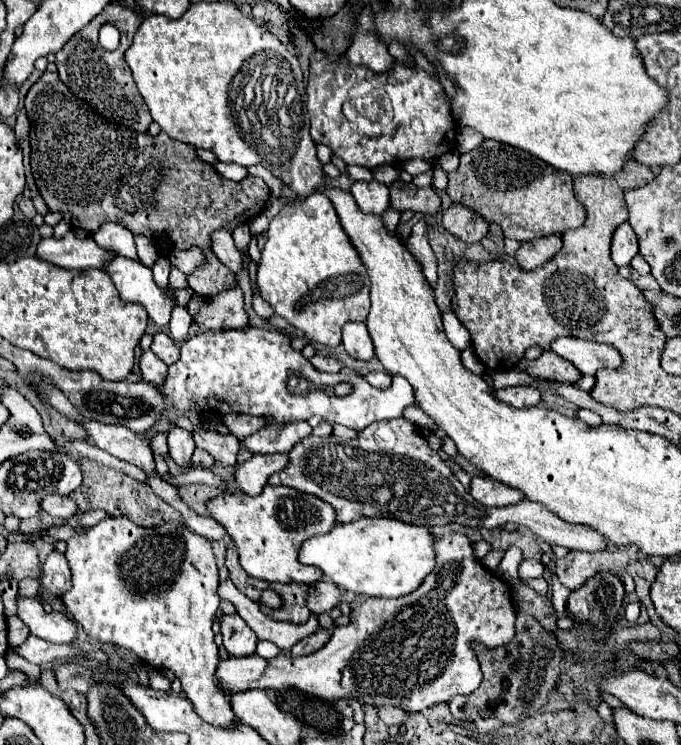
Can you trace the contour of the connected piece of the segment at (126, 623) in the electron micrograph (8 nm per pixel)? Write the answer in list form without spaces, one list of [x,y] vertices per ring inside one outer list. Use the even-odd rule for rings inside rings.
[[[119,516],[107,518],[85,534],[67,542],[65,558],[73,572],[73,586],[63,594],[63,604],[73,620],[99,642],[113,642],[131,650],[155,670],[171,670],[183,684],[183,692],[193,702],[203,720],[215,726],[231,726],[237,718],[231,712],[229,698],[217,686],[215,666],[219,662],[217,644],[213,642],[213,620],[219,608],[217,566],[211,542],[179,522],[165,522],[153,528],[141,528],[133,520]]]

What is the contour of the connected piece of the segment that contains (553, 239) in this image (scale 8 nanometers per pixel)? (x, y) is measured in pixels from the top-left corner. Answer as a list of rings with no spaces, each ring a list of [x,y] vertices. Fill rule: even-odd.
[[[551,234],[521,244],[521,248],[515,254],[515,260],[523,270],[533,270],[543,266],[547,260],[551,260],[559,250],[561,250],[561,236]]]

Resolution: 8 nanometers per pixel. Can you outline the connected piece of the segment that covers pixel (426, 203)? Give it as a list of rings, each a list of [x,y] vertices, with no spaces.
[[[395,180],[391,186],[391,208],[397,212],[419,212],[419,214],[437,214],[441,210],[441,198],[433,188],[415,188],[403,180]]]

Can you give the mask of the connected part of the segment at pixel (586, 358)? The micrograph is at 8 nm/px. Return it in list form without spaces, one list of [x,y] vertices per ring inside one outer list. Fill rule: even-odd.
[[[555,338],[551,340],[551,352],[569,360],[581,374],[595,376],[601,368],[617,368],[621,364],[621,356],[615,348],[605,344],[597,344],[591,340],[579,338]]]

